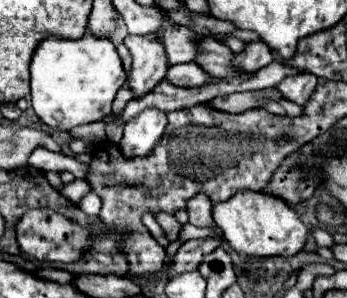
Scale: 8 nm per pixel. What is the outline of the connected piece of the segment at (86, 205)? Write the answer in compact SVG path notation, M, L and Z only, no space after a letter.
M90 192L81 199L78 206L87 215L98 216L102 206L102 202L94 192Z

